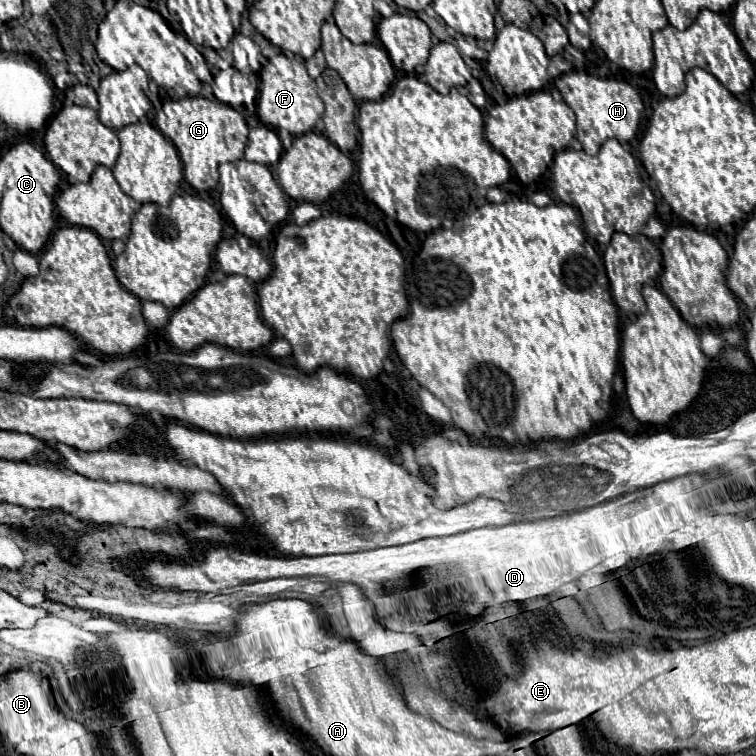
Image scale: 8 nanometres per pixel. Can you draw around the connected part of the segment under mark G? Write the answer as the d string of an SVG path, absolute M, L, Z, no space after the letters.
M206 97L167 100L157 112L156 126L178 149L184 163L184 177L196 191L208 191L218 185L218 165L234 163L244 157L248 125L230 105Z

